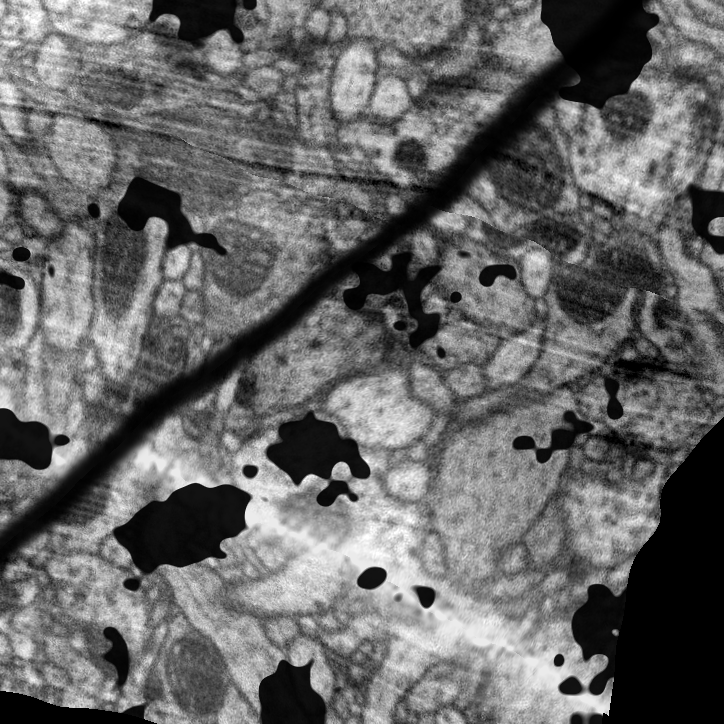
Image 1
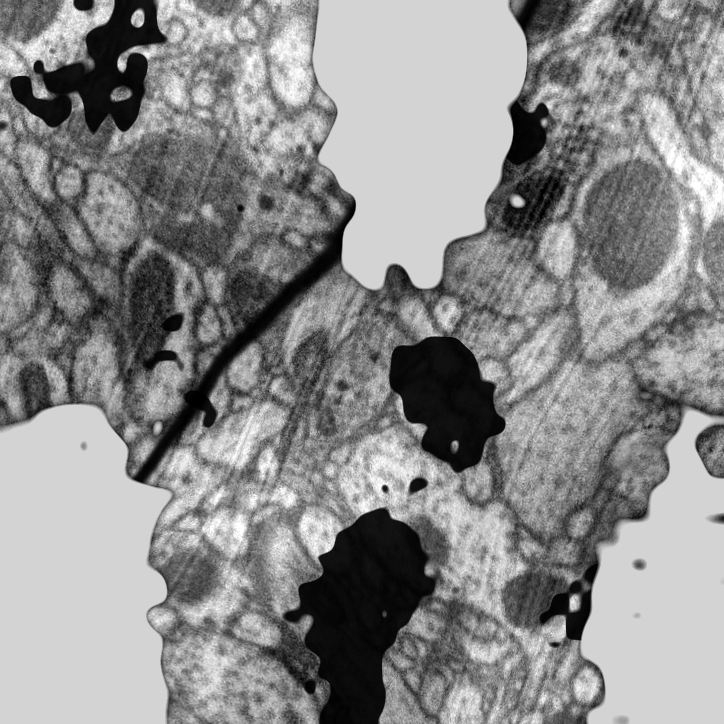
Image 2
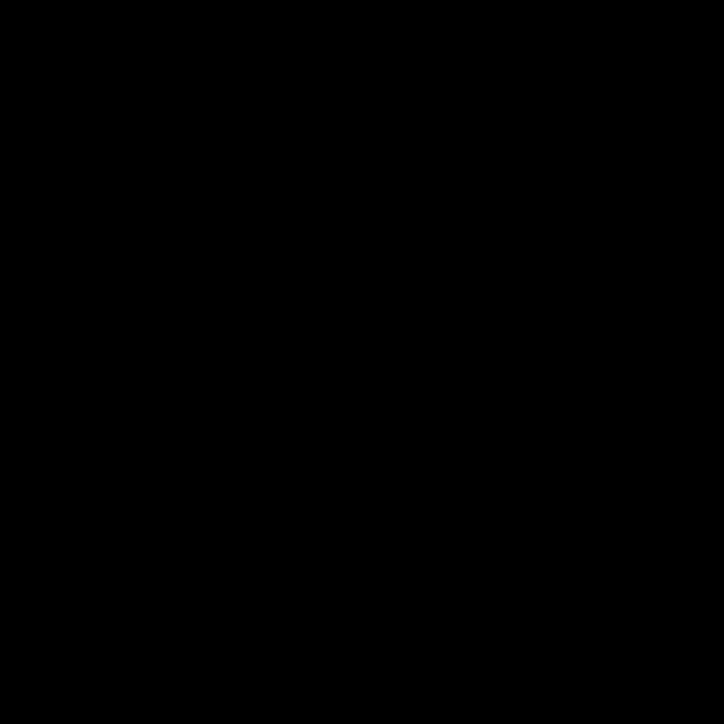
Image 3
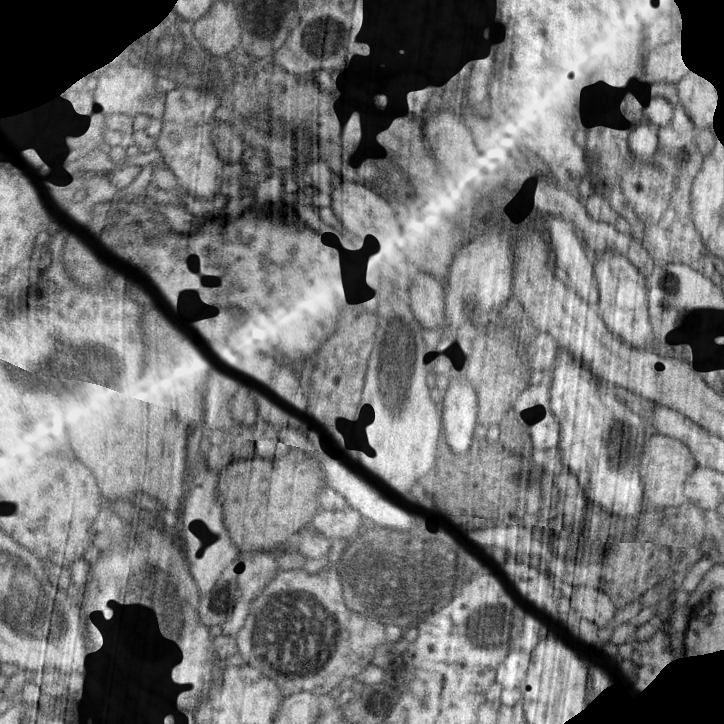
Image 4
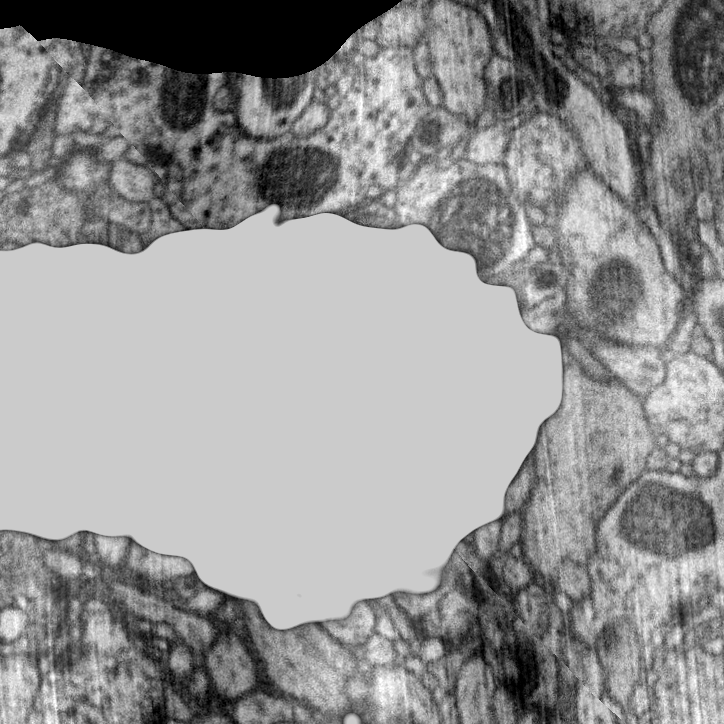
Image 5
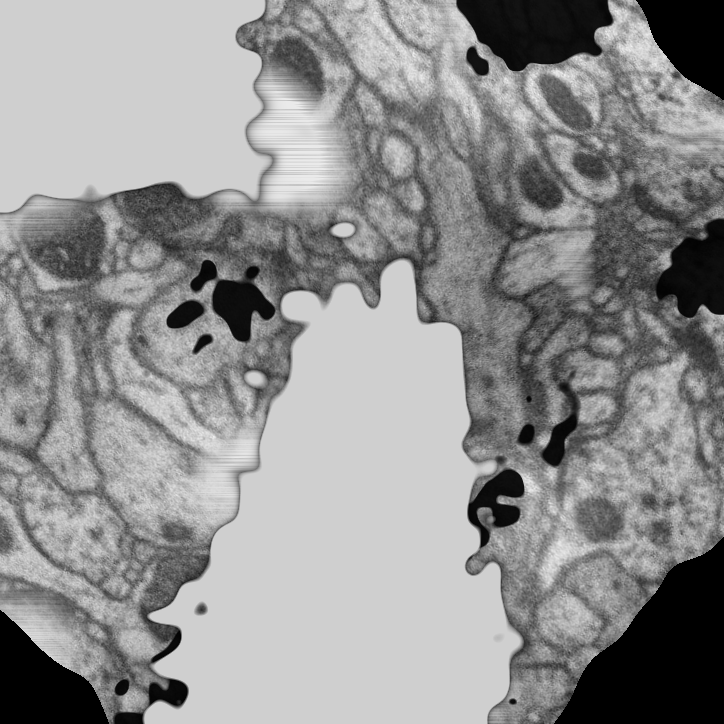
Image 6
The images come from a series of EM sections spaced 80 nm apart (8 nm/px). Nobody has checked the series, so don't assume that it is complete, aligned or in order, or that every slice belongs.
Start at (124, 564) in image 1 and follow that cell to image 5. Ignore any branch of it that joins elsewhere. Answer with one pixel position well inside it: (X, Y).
(255, 713)

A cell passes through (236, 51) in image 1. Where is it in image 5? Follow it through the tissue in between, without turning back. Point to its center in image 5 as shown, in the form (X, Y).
(135, 181)

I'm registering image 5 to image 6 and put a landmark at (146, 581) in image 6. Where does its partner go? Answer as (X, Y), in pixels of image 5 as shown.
(680, 482)

